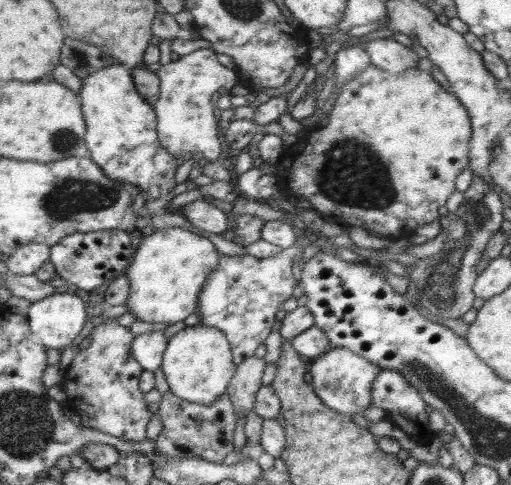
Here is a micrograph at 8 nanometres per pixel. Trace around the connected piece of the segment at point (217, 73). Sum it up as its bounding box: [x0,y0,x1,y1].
[152,48,239,162]

